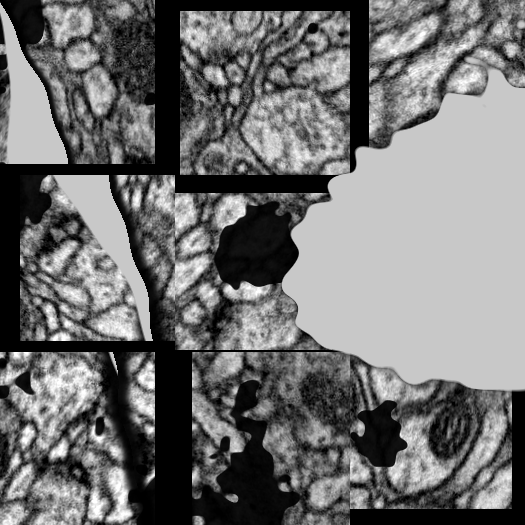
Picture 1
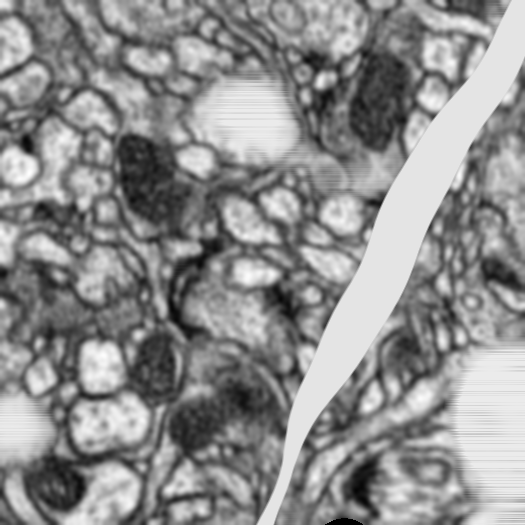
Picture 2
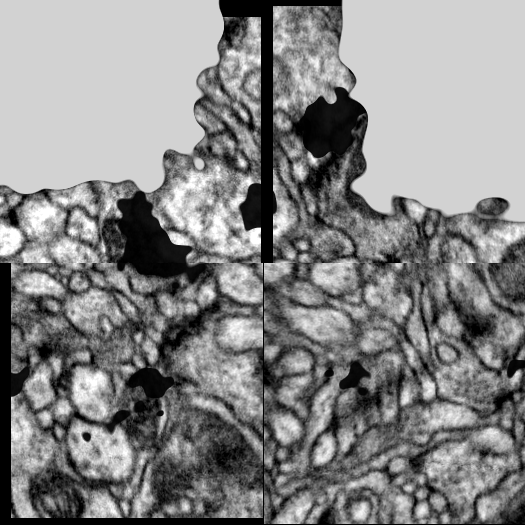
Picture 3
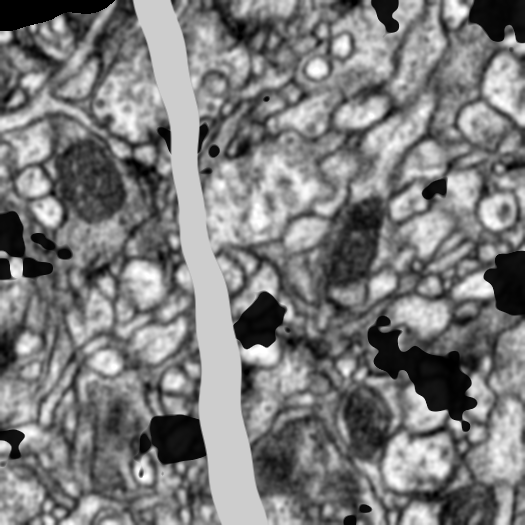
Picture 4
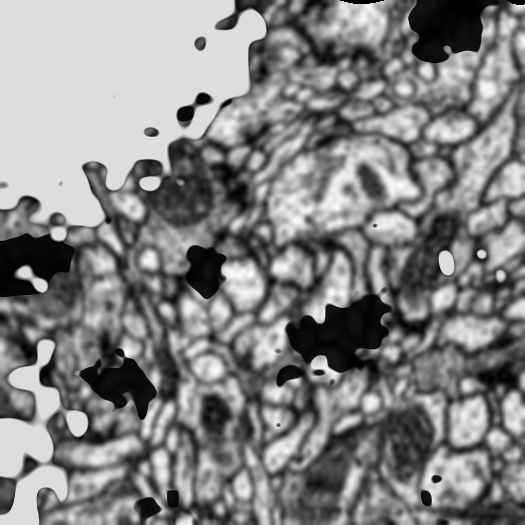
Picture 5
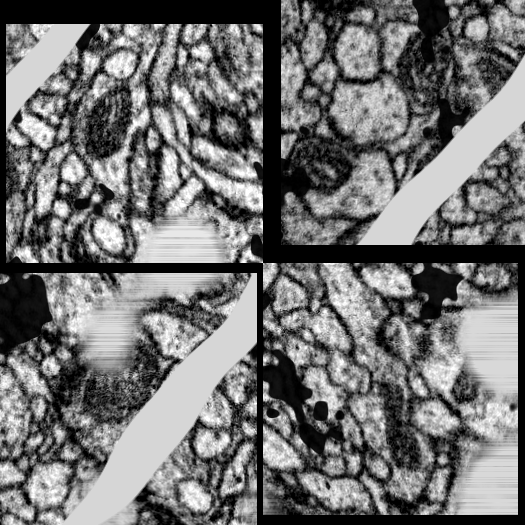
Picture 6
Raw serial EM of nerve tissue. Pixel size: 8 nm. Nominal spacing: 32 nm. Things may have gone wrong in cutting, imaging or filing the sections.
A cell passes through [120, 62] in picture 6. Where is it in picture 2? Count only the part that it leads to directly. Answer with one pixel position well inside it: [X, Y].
[424, 293]

